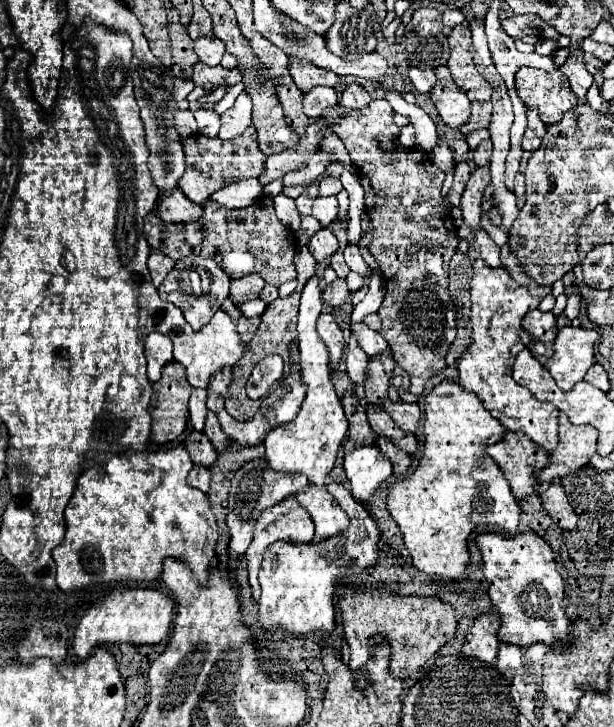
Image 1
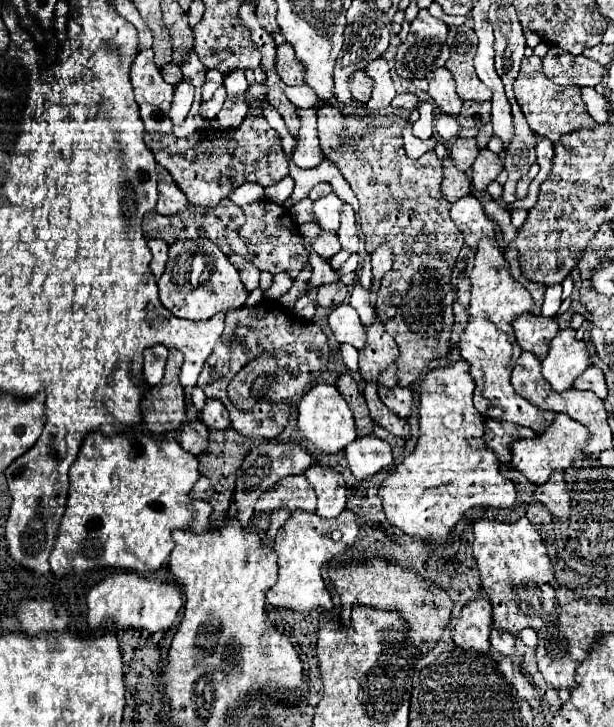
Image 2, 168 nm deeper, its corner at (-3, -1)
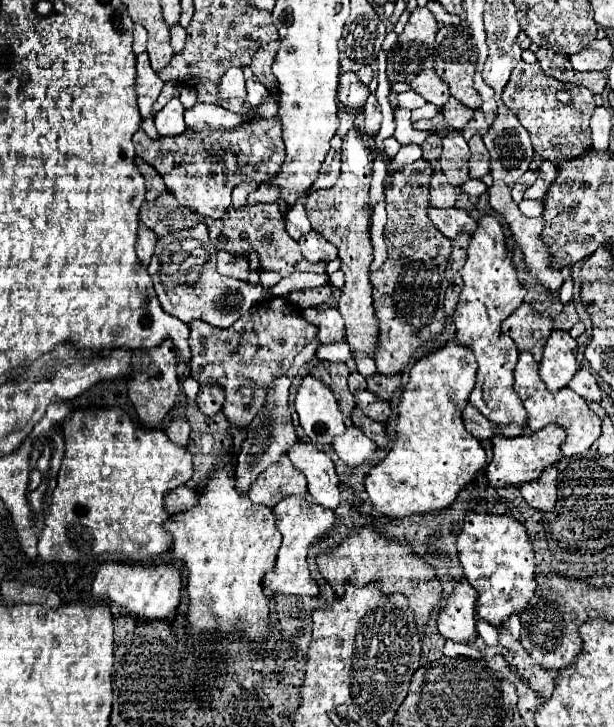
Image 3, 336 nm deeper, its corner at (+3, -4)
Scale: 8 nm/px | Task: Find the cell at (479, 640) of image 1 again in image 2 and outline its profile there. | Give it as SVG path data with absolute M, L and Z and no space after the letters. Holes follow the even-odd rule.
M475 597L461 609L461 615L451 631L453 641L461 649L487 653L489 633L491 633L491 603L487 597Z

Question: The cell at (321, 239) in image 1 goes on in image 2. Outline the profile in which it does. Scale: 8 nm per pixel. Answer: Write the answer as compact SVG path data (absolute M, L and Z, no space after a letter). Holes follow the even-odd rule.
M319 231L319 235L311 241L311 247L313 251L323 257L323 259L331 259L335 253L341 251L341 243L337 239L337 233L335 231Z

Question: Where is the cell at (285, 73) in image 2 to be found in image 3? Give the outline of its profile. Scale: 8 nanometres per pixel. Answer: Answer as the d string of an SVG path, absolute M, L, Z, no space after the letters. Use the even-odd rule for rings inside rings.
M279 40L269 42L269 44L261 46L261 48L253 54L253 62L251 62L253 74L255 74L255 76L259 78L259 82L261 82L265 88L269 88L269 90L277 90L277 88L279 88L279 86L277 86L277 80L275 80L275 76L273 76L273 72L271 72L271 64L273 64L273 60L275 60L277 50L279 50Z

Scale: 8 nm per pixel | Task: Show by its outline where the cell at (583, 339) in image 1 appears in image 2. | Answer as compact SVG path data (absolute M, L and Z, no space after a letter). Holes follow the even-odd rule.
M567 327L567 329L561 329L549 343L549 353L547 357L543 359L543 377L551 383L553 391L557 393L563 393L567 389L573 387L573 381L591 365L589 361L589 353L587 353L587 345L583 341L577 341L575 339L575 329Z

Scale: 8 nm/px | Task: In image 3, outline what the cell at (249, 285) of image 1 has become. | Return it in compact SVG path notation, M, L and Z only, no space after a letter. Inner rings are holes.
M225 250L217 252L217 270L225 276L237 278L237 280L247 280L249 278L249 262L245 256L233 256Z

